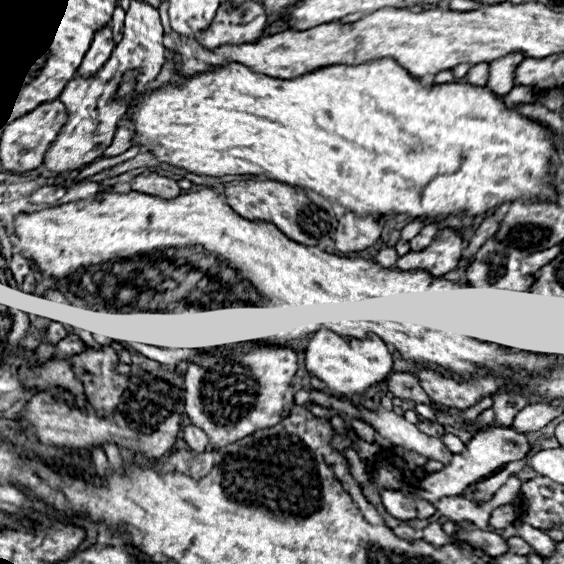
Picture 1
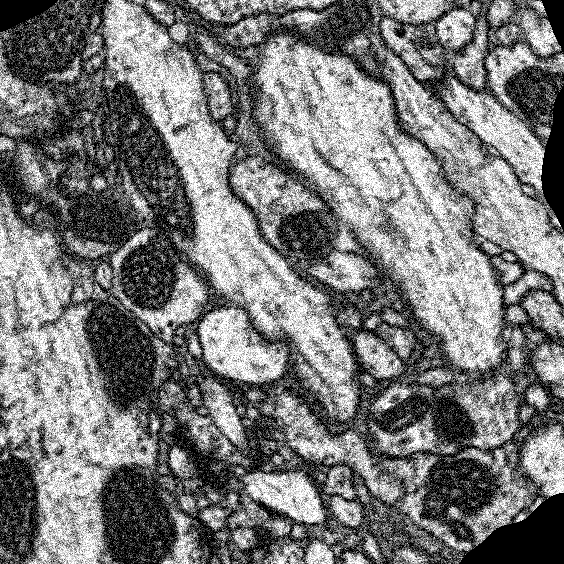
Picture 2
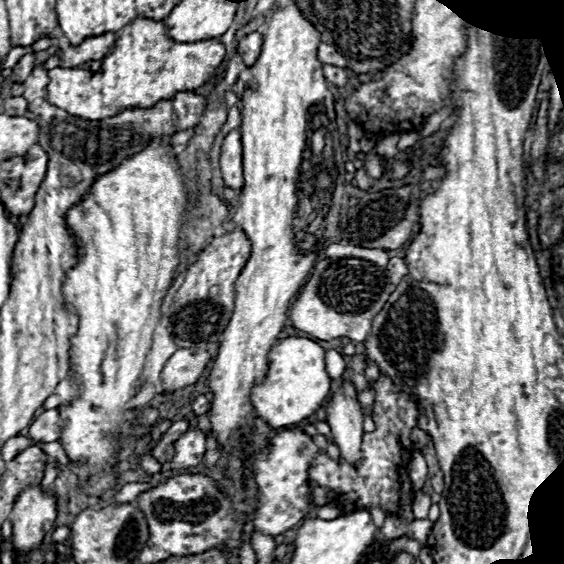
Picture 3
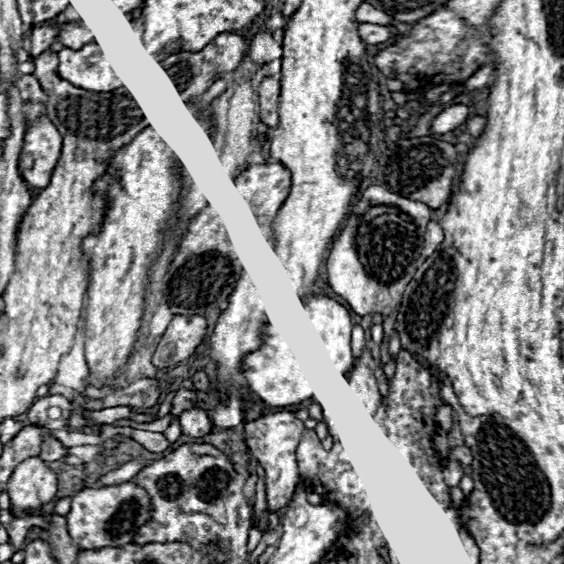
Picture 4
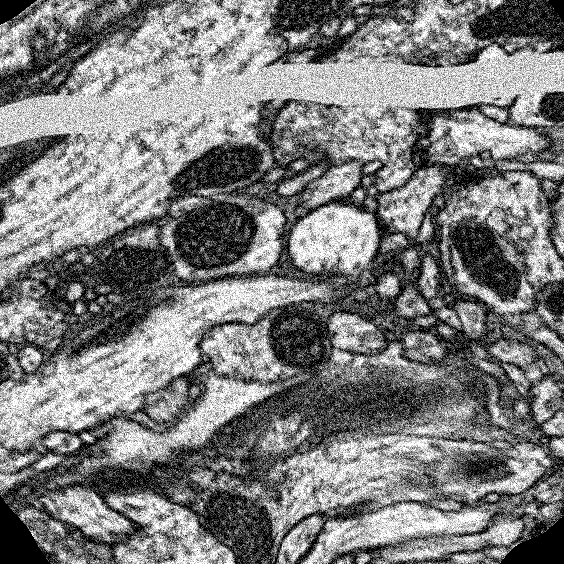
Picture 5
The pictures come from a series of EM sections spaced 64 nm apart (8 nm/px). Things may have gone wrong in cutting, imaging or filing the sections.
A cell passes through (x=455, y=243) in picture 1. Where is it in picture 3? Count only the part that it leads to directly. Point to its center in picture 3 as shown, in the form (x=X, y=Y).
(x=189, y=450)

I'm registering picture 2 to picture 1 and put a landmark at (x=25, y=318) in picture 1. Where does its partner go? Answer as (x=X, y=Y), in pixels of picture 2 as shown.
(x=77, y=78)

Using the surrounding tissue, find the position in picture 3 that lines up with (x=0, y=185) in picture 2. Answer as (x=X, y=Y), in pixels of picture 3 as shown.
(x=465, y=144)

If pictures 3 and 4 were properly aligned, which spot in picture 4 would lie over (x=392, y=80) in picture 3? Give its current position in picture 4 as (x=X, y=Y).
(x=441, y=30)

